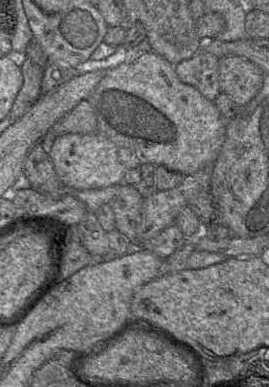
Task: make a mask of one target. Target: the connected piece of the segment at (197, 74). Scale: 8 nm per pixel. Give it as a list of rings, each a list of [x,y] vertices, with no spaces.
[[[200,50],[190,59],[175,65],[175,72],[181,82],[195,87],[214,103],[222,92],[219,84],[219,59],[212,53]]]

